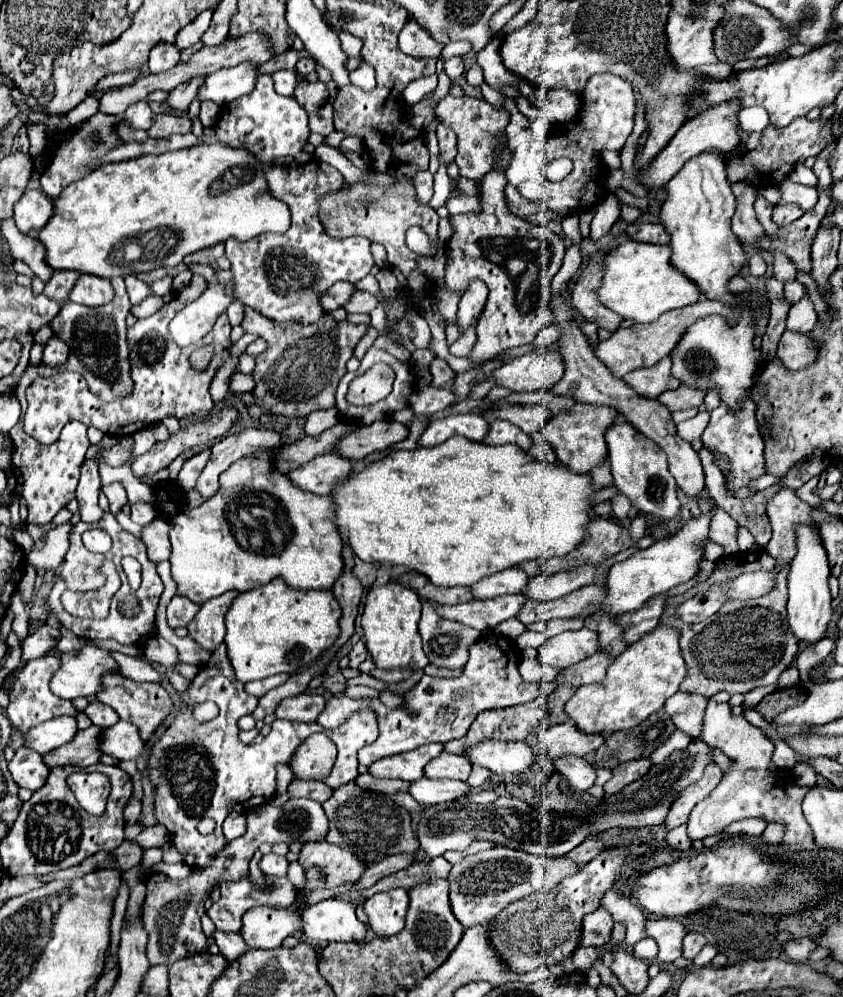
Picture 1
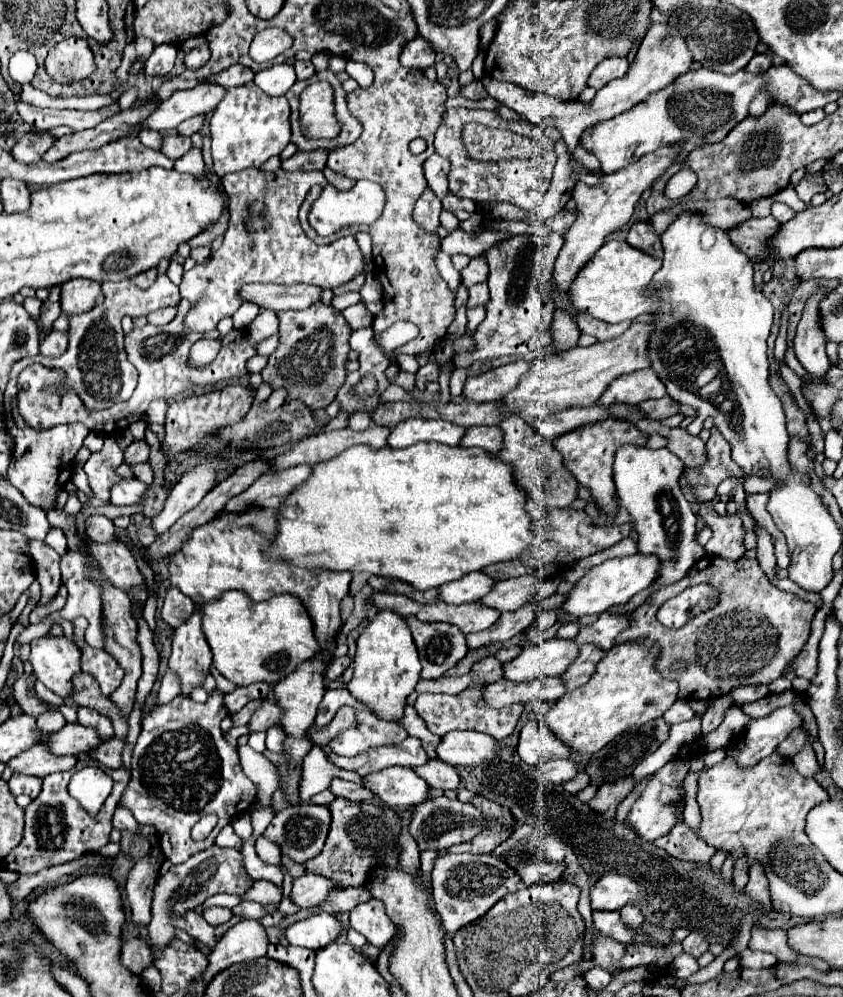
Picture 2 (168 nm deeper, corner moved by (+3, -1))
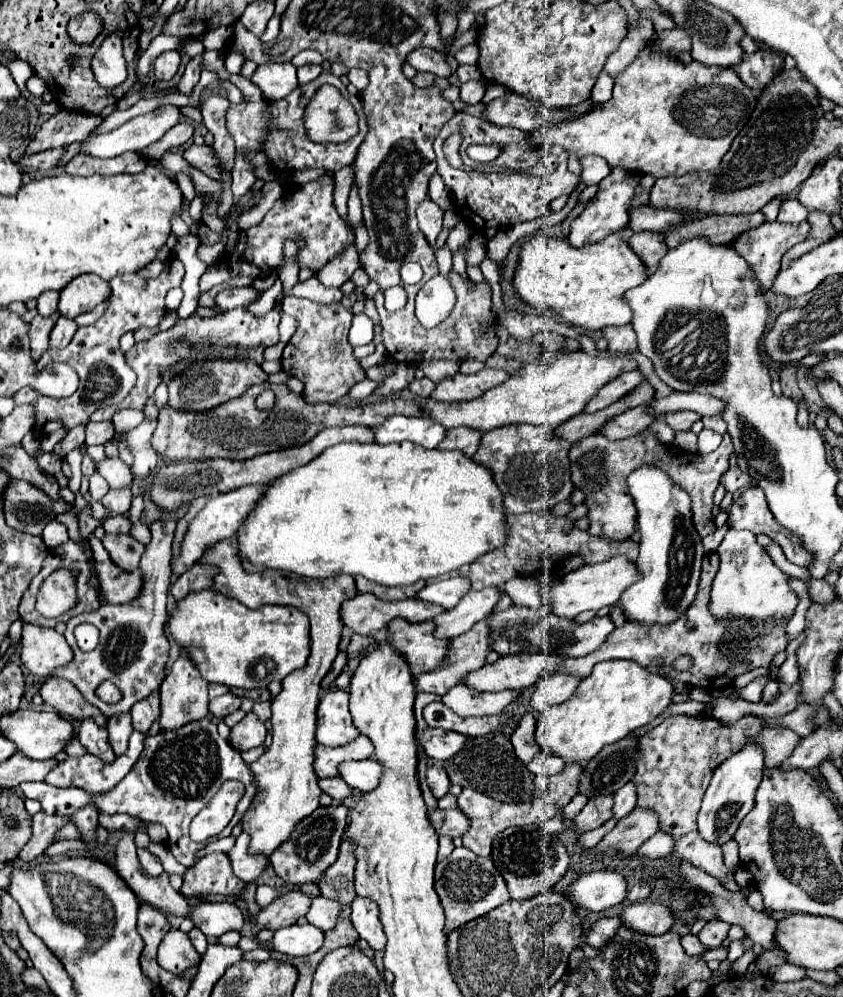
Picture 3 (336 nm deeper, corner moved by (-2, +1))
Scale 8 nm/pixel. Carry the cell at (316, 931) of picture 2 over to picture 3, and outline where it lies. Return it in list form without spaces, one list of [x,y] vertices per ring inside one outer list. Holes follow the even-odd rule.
[[[307,923],[307,925],[289,925],[275,931],[273,949],[291,957],[303,957],[315,953],[325,941],[325,931]]]

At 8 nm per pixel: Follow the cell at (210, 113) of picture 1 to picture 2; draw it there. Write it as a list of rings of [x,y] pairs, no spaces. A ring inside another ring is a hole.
[[[196,115],[196,117],[192,117],[192,119],[186,119],[184,123],[180,123],[180,125],[176,127],[176,131],[178,131],[178,135],[190,137],[190,135],[194,135],[196,131],[200,131],[202,123],[204,123],[204,115]]]

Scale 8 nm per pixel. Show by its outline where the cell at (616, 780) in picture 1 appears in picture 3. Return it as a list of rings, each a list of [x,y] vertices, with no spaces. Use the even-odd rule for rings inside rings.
[[[597,795],[591,797],[589,803],[581,809],[581,813],[573,819],[579,831],[589,831],[597,829],[603,823],[607,823],[613,817],[613,795]]]

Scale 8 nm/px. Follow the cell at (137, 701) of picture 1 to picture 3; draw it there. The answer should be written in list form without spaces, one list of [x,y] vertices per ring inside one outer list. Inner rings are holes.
[[[49,677],[45,681],[45,685],[41,687],[41,697],[45,703],[55,707],[57,713],[61,713],[61,715],[67,715],[73,719],[83,719],[89,715],[101,727],[107,727],[107,717],[95,705],[87,703],[87,699],[83,699],[83,695],[79,695],[79,691],[75,691],[75,685],[67,683],[65,679]]]

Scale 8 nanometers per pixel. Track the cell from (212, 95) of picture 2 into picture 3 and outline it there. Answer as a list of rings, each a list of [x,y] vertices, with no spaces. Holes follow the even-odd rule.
[[[161,105],[155,111],[149,111],[145,115],[133,117],[121,127],[97,135],[95,139],[87,141],[83,145],[83,153],[95,155],[101,159],[117,157],[125,151],[143,151],[151,143],[159,141],[173,125],[177,125],[183,119],[181,107],[177,105]]]

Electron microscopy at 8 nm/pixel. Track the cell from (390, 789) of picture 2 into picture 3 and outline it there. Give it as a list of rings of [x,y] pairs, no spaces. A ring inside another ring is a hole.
[[[373,759],[347,761],[339,765],[339,775],[347,781],[347,785],[355,787],[361,793],[367,793],[379,785],[379,779],[383,777],[383,765],[375,763]]]

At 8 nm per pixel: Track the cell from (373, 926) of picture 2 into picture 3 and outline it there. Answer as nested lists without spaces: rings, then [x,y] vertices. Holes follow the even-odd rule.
[[[355,897],[351,903],[351,921],[361,939],[367,939],[375,951],[385,947],[387,937],[383,935],[383,925],[379,923],[379,907],[371,899]]]

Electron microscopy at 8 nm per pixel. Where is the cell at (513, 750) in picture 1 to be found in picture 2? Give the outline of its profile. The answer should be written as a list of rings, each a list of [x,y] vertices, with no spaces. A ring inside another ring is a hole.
[[[452,731],[440,737],[436,757],[448,765],[484,765],[494,757],[494,745],[486,733]]]

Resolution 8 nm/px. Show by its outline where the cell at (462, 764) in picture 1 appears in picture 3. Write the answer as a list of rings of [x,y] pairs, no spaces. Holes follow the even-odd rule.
[[[435,765],[427,769],[427,783],[429,783],[431,793],[435,795],[435,799],[441,799],[451,787],[447,771],[443,767],[435,767]]]

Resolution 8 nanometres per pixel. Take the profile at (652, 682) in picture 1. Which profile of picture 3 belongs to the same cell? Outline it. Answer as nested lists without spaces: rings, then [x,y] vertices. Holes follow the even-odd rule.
[[[611,659],[597,663],[591,675],[581,681],[571,699],[545,711],[537,723],[535,739],[545,753],[563,757],[567,763],[589,761],[605,745],[611,745],[635,729],[651,723],[671,703],[673,685],[655,673],[649,673],[639,663],[629,659]]]

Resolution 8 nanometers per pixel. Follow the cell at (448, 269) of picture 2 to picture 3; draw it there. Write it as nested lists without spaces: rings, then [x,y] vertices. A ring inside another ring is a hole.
[[[425,199],[425,201],[417,207],[417,221],[419,221],[419,227],[421,227],[423,235],[427,237],[429,245],[435,247],[437,235],[439,235],[441,229],[443,229],[443,209],[441,209],[435,201]]]

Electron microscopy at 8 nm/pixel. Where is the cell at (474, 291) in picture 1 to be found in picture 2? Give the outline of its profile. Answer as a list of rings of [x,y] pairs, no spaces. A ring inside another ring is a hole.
[[[480,255],[480,257],[474,257],[470,259],[470,263],[460,271],[462,275],[462,281],[466,287],[472,287],[476,283],[482,283],[484,279],[488,279],[488,263],[486,263],[486,257]]]

